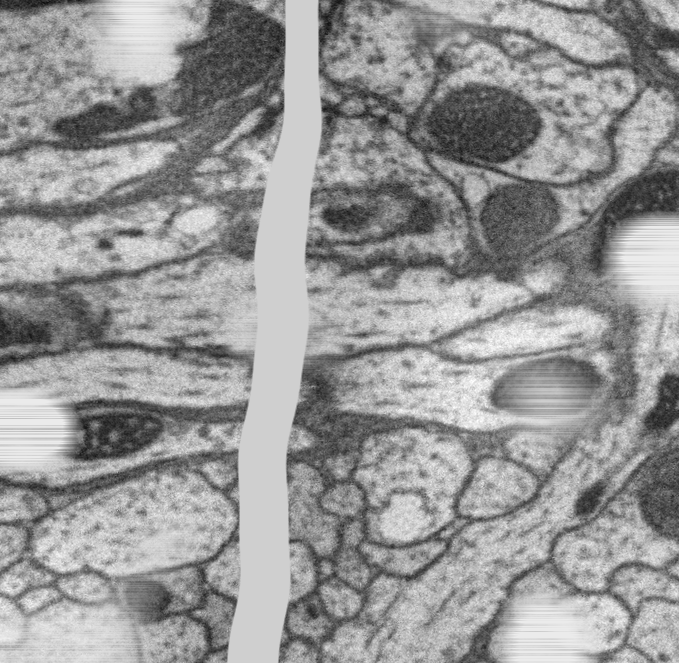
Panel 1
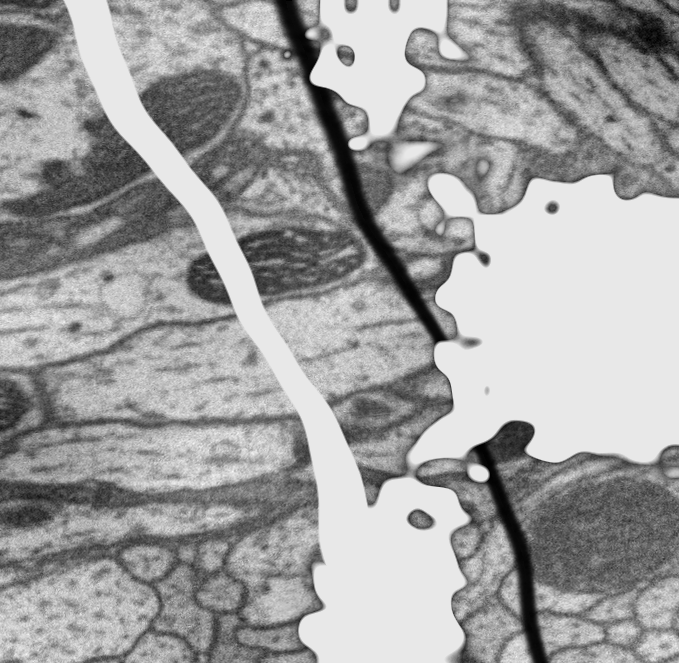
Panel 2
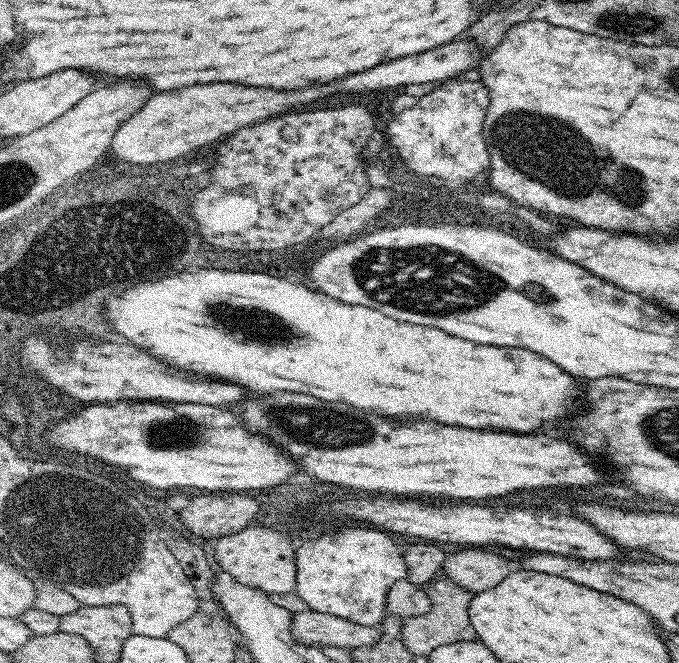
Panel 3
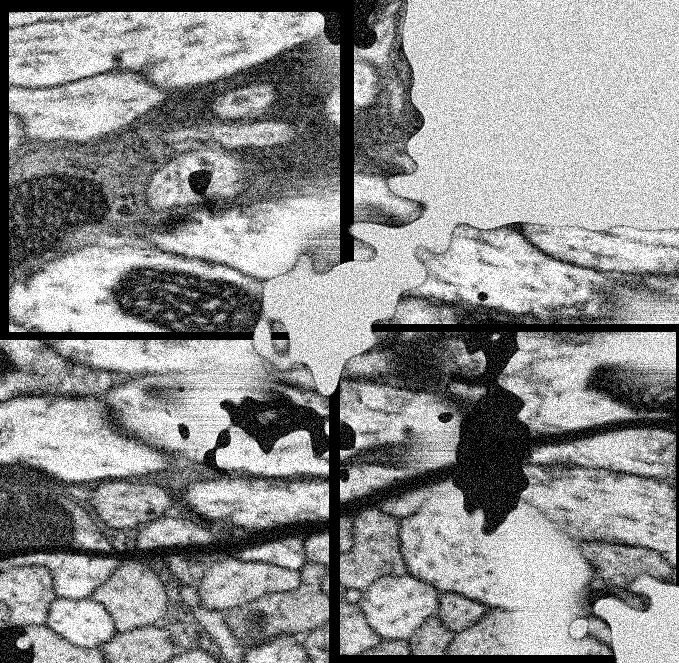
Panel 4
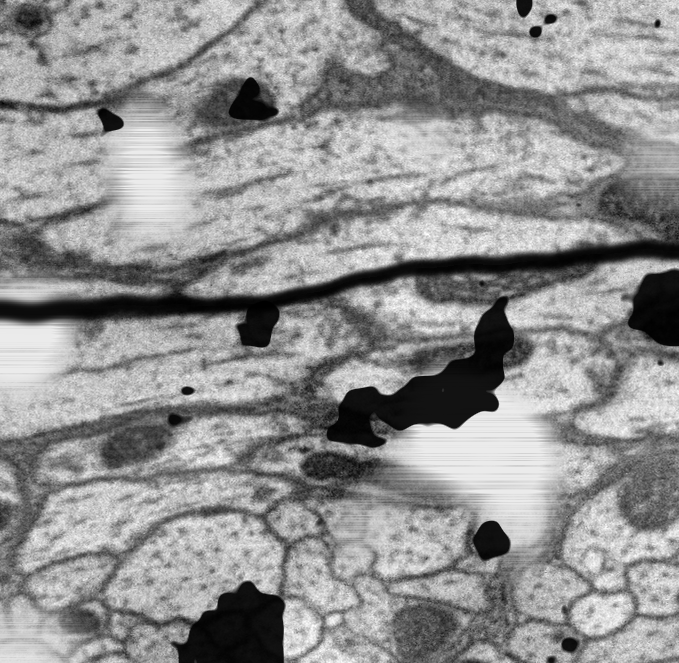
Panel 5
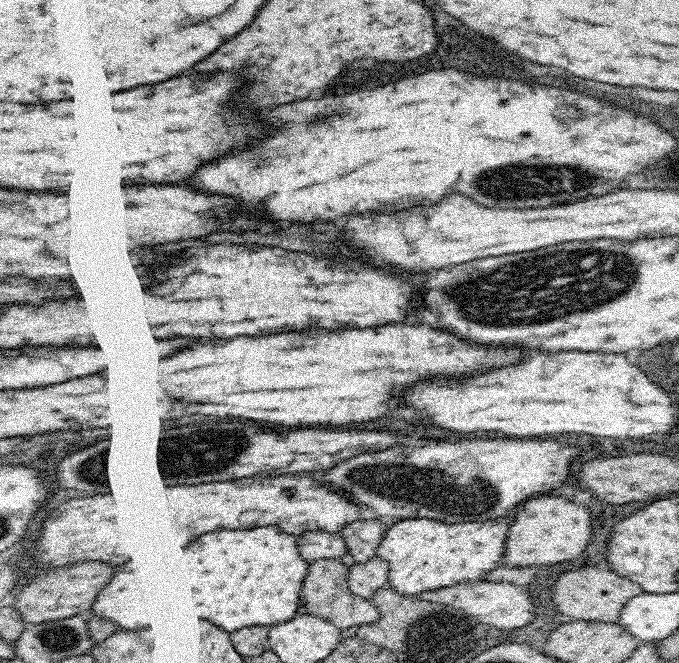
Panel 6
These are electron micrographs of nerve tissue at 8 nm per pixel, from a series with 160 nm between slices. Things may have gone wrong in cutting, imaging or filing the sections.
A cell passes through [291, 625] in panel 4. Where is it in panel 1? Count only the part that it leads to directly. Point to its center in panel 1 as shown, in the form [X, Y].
[350, 565]

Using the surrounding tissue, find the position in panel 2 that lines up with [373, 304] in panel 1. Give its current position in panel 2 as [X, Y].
[248, 365]

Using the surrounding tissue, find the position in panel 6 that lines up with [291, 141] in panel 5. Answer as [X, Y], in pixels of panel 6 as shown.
[307, 126]

